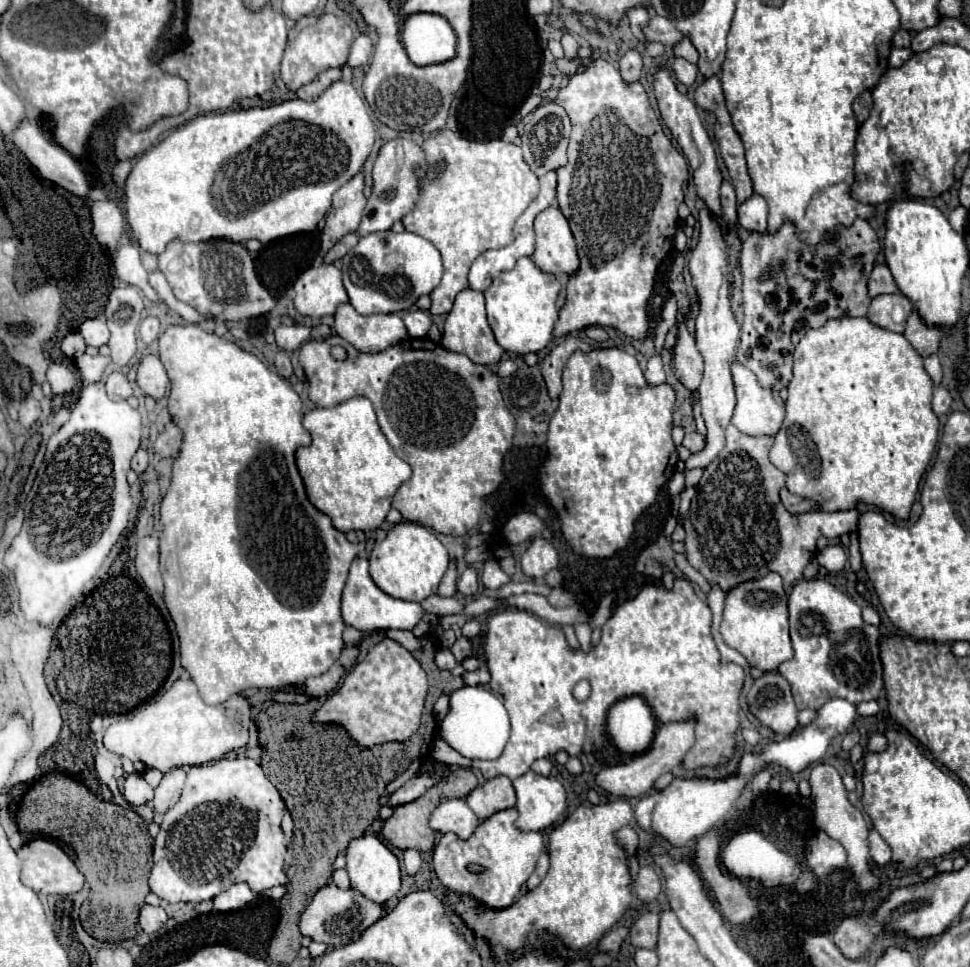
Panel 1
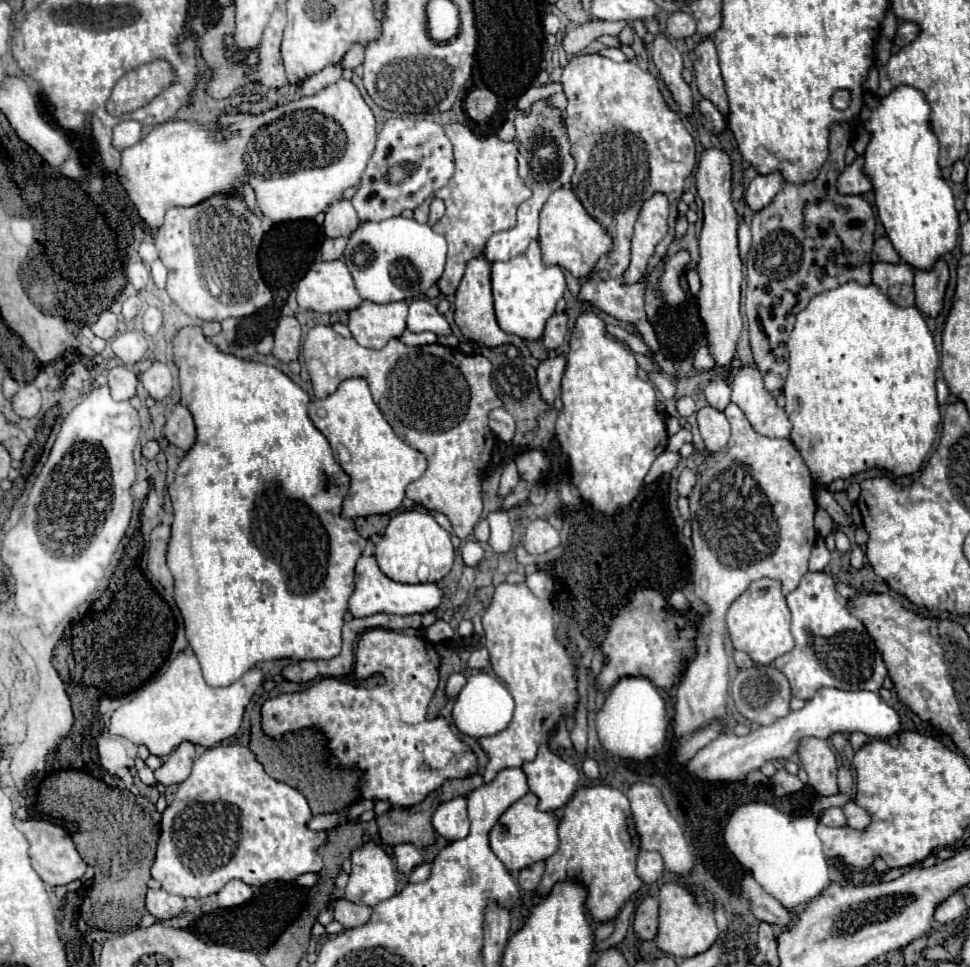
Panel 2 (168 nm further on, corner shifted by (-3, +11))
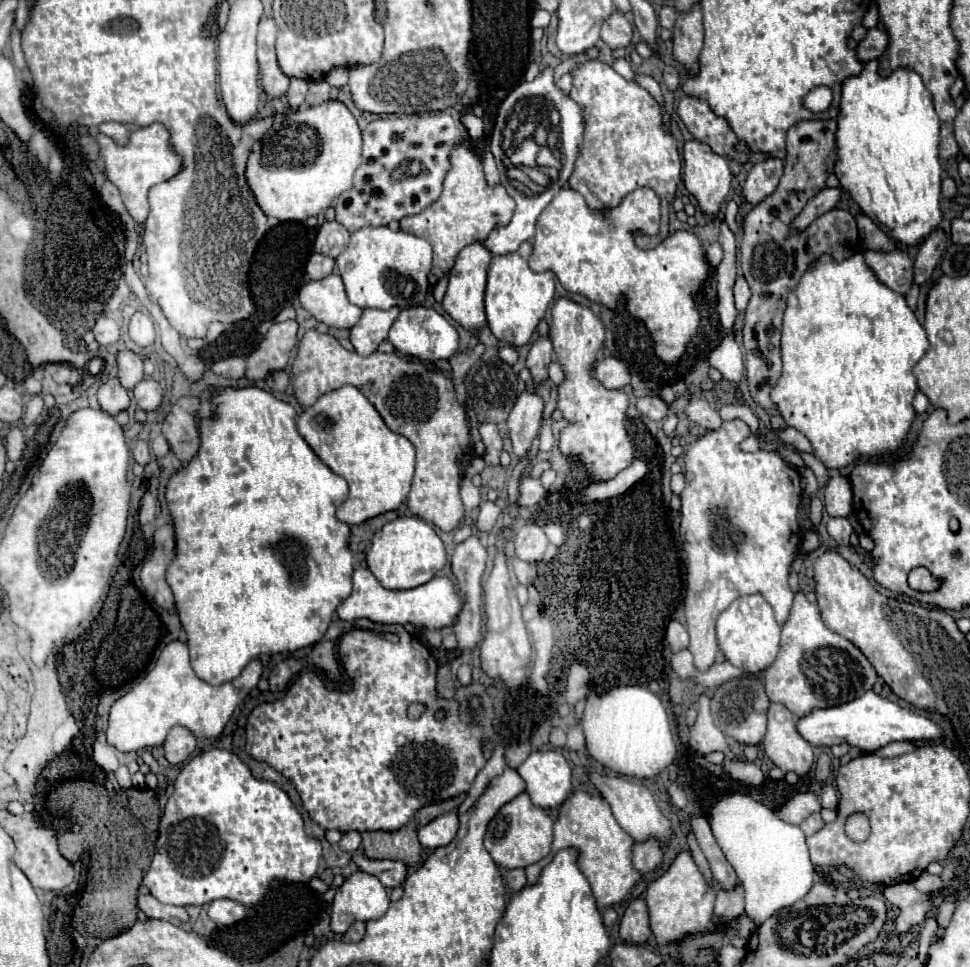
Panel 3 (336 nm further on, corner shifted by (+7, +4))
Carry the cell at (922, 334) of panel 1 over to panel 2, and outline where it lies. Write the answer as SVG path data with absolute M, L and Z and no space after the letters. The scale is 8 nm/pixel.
M938 259L930 271L916 271L914 289L916 289L916 307L922 315L936 317L942 311L944 289L948 283L948 265L944 259Z

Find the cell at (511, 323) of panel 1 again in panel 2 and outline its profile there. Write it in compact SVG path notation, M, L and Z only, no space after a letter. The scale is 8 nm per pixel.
M532 241L530 247L508 261L492 263L492 291L496 319L504 333L518 335L526 341L536 341L542 337L546 321L552 317L556 303L566 291L564 271L558 265L544 265L540 259L540 245Z

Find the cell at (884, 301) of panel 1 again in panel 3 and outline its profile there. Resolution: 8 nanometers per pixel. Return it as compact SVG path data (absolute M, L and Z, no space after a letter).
M896 248L890 254L868 250L864 262L876 274L876 278L898 294L908 294L912 288L912 258L906 250Z

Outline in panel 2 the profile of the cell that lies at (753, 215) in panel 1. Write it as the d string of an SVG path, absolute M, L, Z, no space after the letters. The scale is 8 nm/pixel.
M780 171L754 177L744 193L748 207L752 211L760 211L762 207L770 205L770 199L774 199L774 195L778 193L778 187L782 187L782 183L784 183L784 179L782 179Z

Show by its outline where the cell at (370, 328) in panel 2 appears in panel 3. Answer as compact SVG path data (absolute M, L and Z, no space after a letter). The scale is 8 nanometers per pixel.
M394 306L390 310L376 310L376 308L366 308L360 316L360 320L356 322L356 326L352 326L350 330L350 342L356 350L356 354L360 356L368 356L372 354L380 342L384 342L388 338L388 330L394 324L394 320L398 318L400 310Z

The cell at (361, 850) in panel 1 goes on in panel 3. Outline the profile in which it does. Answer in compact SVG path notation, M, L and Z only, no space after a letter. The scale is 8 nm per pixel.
M356 870L336 890L332 902L330 928L335 934L344 934L356 920L374 920L388 910L388 894L380 880L368 872Z

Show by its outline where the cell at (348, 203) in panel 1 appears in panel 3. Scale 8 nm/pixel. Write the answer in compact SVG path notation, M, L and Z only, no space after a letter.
M324 220L322 226L318 228L314 250L336 258L348 246L348 240L350 240L350 232L344 230L344 226L340 226L340 222Z

